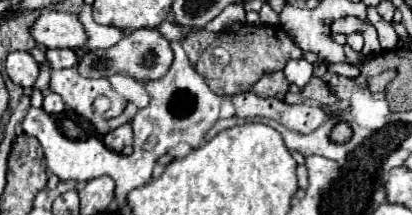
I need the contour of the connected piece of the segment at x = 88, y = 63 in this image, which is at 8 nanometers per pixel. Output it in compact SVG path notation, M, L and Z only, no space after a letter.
M140 28L140 30L126 34L116 46L108 50L96 50L96 52L88 52L86 56L82 56L78 64L78 72L84 78L108 78L112 74L126 74L134 80L148 82L148 80L162 78L168 72L170 64L172 64L172 50L170 50L168 40L160 36L158 30Z

